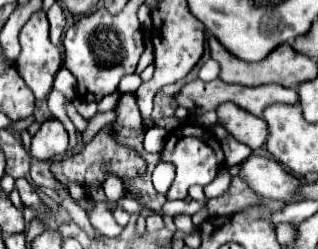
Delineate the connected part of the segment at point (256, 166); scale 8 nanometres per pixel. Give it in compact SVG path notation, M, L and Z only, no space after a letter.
M250 155L238 167L240 167L238 175L246 181L246 185L262 197L290 201L300 187L298 177L294 177L278 161L268 157Z

